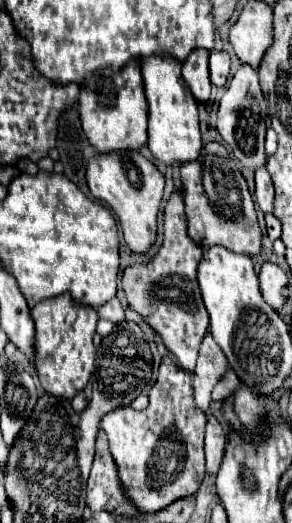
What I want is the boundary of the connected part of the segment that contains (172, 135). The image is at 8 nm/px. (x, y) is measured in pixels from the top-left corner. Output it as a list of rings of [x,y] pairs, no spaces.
[[[149,57],[141,63],[145,93],[149,101],[149,149],[151,155],[165,163],[189,163],[199,157],[203,147],[199,133],[199,117],[197,117],[197,101],[187,89],[181,77],[181,63],[171,57]]]

